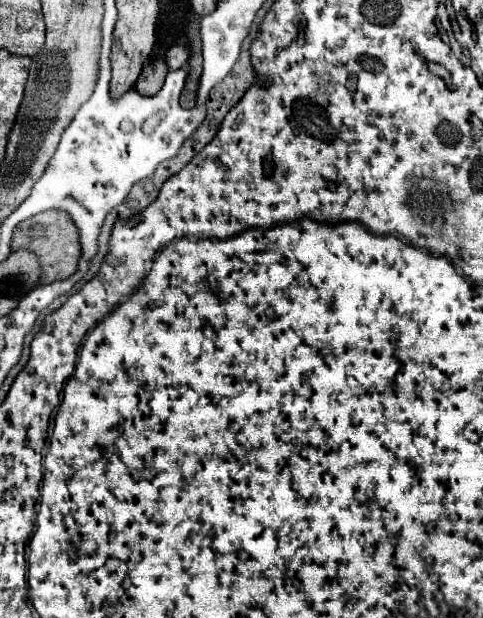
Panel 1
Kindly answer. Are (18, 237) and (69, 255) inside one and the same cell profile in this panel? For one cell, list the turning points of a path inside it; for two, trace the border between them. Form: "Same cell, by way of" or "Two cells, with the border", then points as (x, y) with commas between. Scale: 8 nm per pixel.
Same cell, by way of (44, 242)

